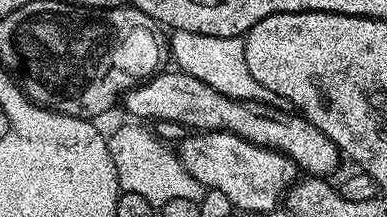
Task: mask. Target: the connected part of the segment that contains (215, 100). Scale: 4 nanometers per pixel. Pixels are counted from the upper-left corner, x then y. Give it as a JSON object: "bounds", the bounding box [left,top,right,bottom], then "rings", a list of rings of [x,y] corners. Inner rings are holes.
{"bounds":[123,72,339,176],"rings":[[[158,72],[154,78],[148,78],[123,95],[123,106],[125,102],[126,112],[133,117],[130,119],[144,120],[149,124],[159,120],[175,120],[175,124],[183,124],[193,132],[228,130],[251,144],[286,154],[297,165],[298,171],[309,176],[329,176],[336,168],[339,159],[337,146],[305,118],[293,112],[284,114],[281,108],[264,106],[262,102],[228,98],[190,74],[165,73]]]}

